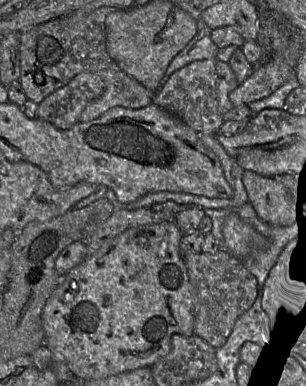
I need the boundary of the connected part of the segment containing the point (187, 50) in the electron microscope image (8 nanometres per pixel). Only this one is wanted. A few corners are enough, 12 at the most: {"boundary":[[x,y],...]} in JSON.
{"boundary":[[199,17],[194,38],[173,58],[161,86],[191,62],[216,57],[218,47]]}

